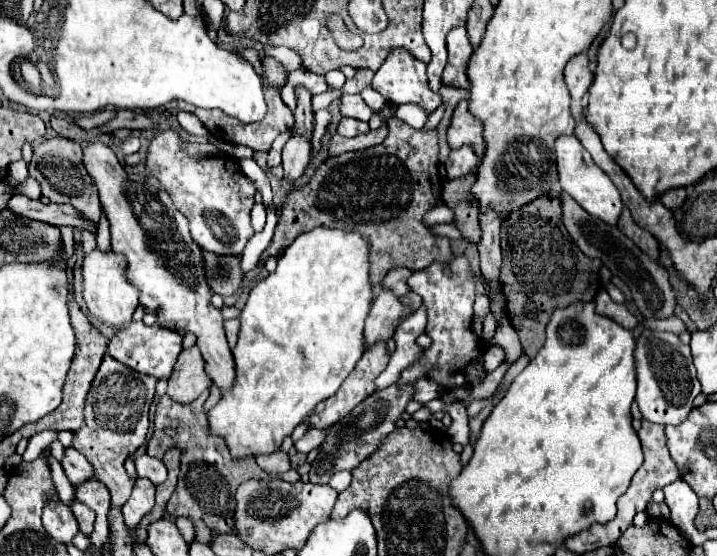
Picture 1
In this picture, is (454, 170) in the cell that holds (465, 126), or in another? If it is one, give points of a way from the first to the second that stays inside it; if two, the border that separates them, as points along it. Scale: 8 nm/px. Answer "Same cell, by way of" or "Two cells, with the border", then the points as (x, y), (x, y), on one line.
Two cells, with the border (453, 150), (462, 148), (463, 146), (470, 146), (479, 158)

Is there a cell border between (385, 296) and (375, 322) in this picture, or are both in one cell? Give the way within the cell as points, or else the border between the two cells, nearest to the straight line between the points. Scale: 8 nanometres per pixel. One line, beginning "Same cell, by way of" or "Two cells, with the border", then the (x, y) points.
Same cell, by way of (382, 310)

